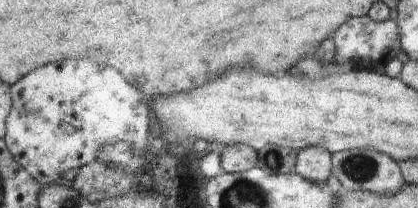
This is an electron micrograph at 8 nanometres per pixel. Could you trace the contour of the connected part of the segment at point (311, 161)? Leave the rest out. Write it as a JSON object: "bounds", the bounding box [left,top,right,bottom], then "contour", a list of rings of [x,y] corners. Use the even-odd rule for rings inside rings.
{"bounds":[295,146,331,184],"contour":[[[316,146],[301,149],[295,159],[295,172],[315,184],[326,183],[331,175],[331,153]]]}

